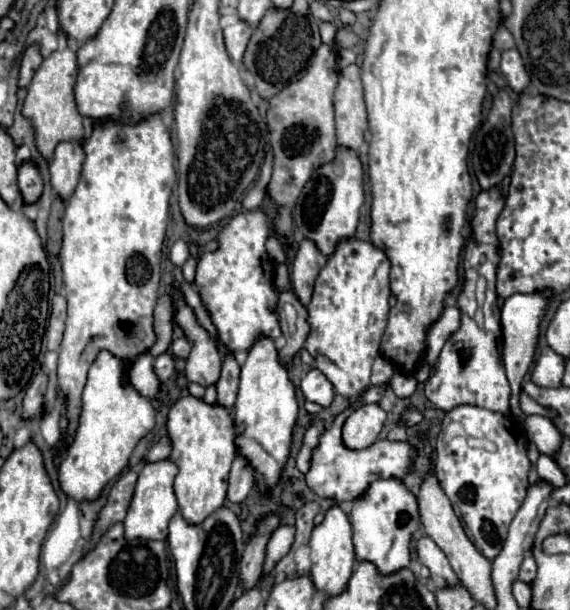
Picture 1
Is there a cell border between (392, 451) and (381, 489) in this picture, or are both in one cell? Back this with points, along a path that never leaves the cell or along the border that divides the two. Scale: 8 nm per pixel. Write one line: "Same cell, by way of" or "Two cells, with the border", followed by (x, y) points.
Two cells, with the border (349, 504), (359, 498), (375, 480), (398, 478), (403, 481)

